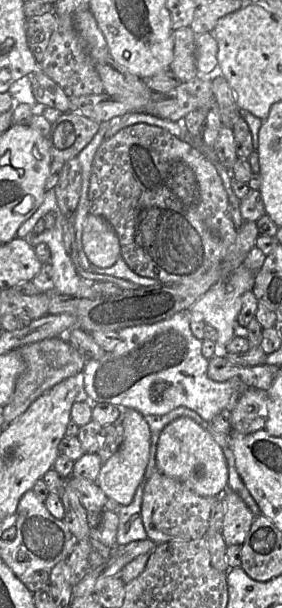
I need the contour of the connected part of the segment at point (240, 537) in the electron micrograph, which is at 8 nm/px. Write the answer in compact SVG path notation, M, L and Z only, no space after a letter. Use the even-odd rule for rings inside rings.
M227 488L221 495L226 503L221 534L226 545L242 545L256 518L243 499Z

